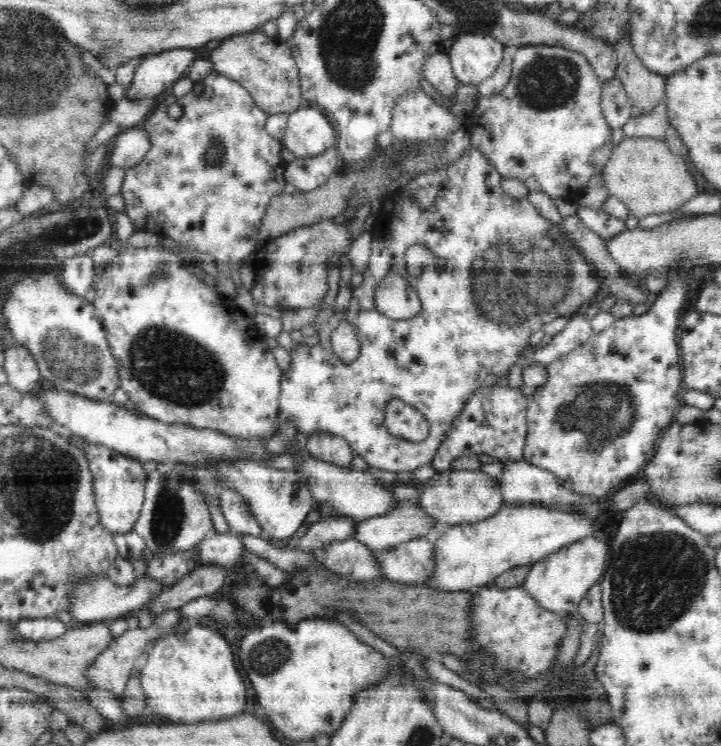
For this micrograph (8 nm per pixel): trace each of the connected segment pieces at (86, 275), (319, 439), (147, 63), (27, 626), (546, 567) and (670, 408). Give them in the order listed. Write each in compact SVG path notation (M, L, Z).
M84 253L67 259L60 268L61 283L70 293L84 296L94 282L94 261L91 254Z
M312 434L305 448L314 458L341 467L350 467L354 455L346 439L334 434Z
M192 48L172 49L148 55L138 64L134 80L125 96L129 100L155 100L169 92L186 76L196 59Z
M53 617L22 619L15 622L13 634L32 641L52 640L62 636L70 625Z
M598 535L574 542L558 552L542 558L532 565L532 570L525 576L522 588L528 592L540 607L560 615L576 612L584 594L592 588L592 584L600 582L609 563L610 544Z
M674 271L672 277L668 278L668 284L658 294L656 294L651 307L642 315L630 315L615 319L612 326L608 326L606 330L594 333L589 336L579 347L572 349L568 354L560 356L558 360L552 361L552 364L545 366L548 376L545 385L539 386L527 396L527 421L528 432L525 438L523 458L534 466L544 468L552 474L555 474L560 484L580 494L587 494L599 499L604 499L611 492L618 488L623 488L632 476L640 476L650 455L654 452L657 442L660 440L664 430L674 422L675 414L683 405L680 399L681 393L685 390L683 384L683 370L681 369L680 356L678 355L679 341L679 319L682 315L682 306L688 294L688 277L684 271Z

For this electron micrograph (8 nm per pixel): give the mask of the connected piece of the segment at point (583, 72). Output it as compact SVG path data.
M528 44L515 49L512 58L510 80L502 88L502 92L492 93L485 97L478 95L478 104L472 110L472 114L468 114L468 118L462 120L462 127L470 135L471 146L478 149L492 162L499 174L505 179L522 181L530 192L543 192L554 200L560 198L568 202L577 203L581 194L584 194L587 183L596 175L602 174L603 166L607 164L607 160L612 154L612 129L605 122L604 114L601 110L602 83L593 72L588 60L582 54L569 49L544 44Z

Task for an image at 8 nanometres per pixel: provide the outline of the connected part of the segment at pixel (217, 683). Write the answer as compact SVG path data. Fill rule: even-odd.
M196 623L182 634L172 632L156 640L139 664L137 676L149 711L164 716L171 723L219 721L236 716L246 706L246 686L234 662L234 648L224 633L208 624Z

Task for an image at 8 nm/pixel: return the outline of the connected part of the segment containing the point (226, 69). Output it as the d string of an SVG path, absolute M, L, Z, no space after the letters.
M260 30L238 33L222 40L220 46L213 50L210 60L214 72L224 74L244 86L256 106L264 110L267 116L289 115L301 106L299 69L287 42L268 37Z

